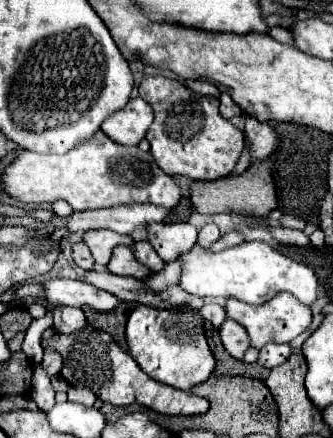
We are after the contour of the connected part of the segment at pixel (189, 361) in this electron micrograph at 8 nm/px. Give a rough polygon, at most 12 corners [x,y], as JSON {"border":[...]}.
{"border":[[137,306],[127,344],[147,376],[179,390],[215,358],[189,306]]}

